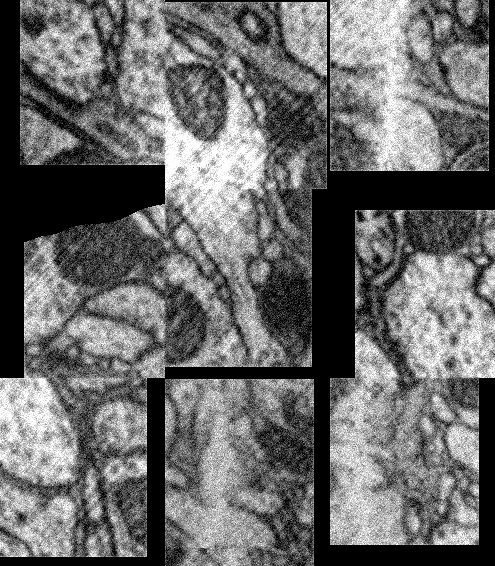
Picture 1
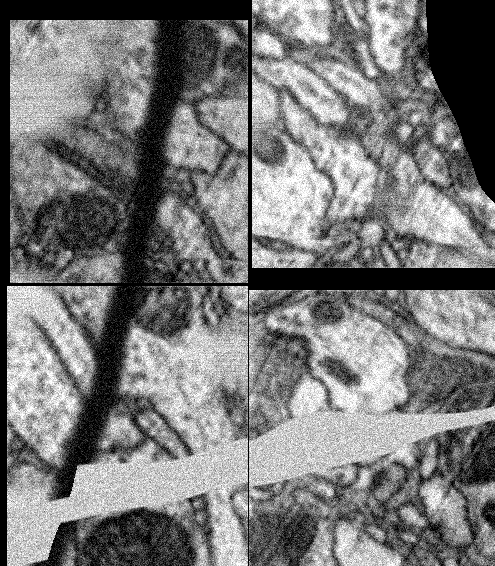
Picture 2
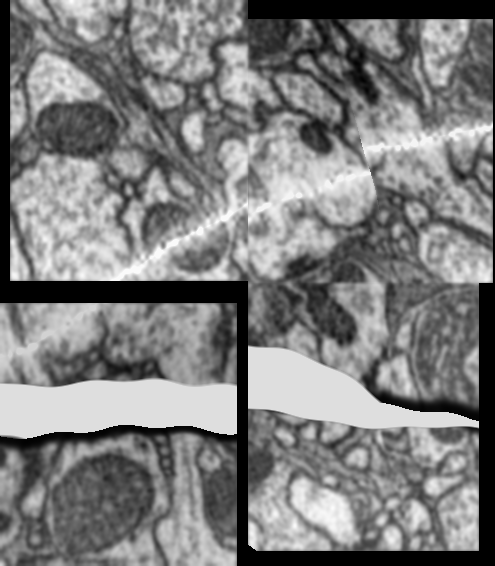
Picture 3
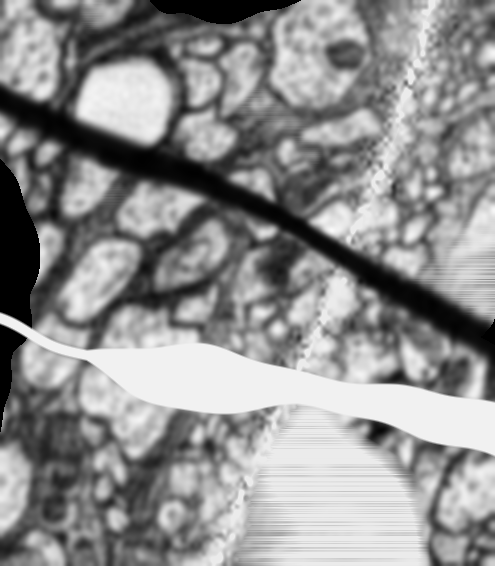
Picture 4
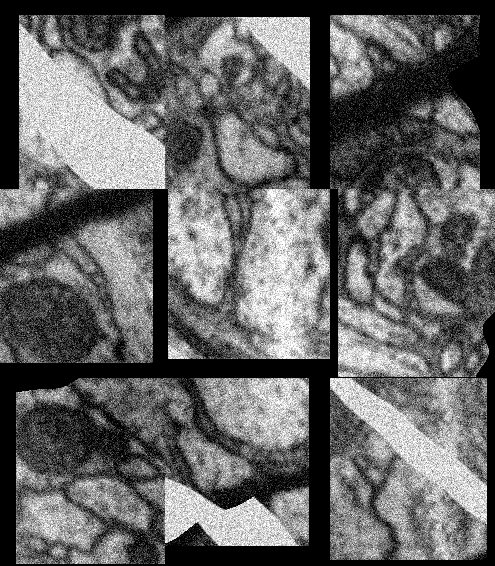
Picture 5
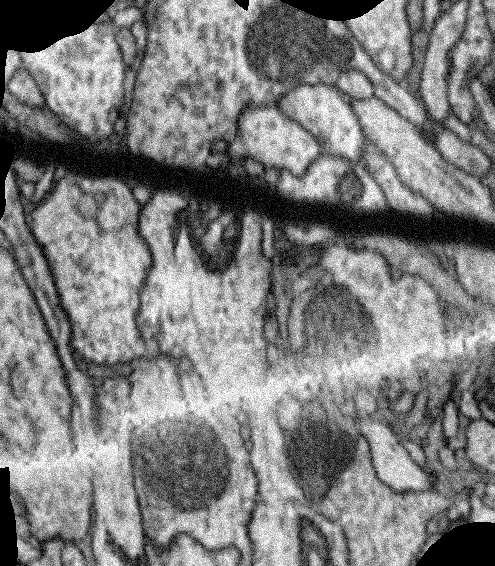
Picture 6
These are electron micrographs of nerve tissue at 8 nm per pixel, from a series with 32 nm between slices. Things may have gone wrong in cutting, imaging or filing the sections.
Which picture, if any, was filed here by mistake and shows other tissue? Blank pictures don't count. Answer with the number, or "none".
4

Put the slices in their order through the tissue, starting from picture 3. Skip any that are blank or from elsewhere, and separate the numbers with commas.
3, 2, 5, 6, 1

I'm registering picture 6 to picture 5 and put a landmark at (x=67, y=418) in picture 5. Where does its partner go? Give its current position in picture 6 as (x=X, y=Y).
(x=300, y=18)

